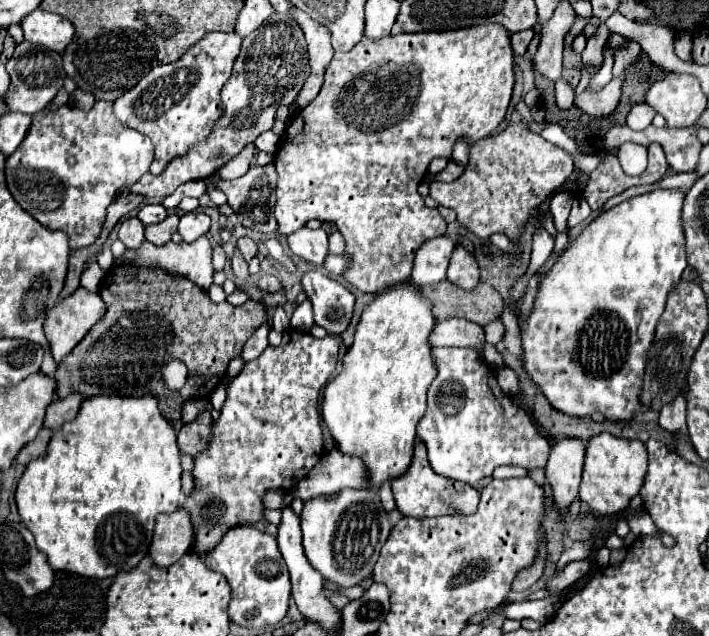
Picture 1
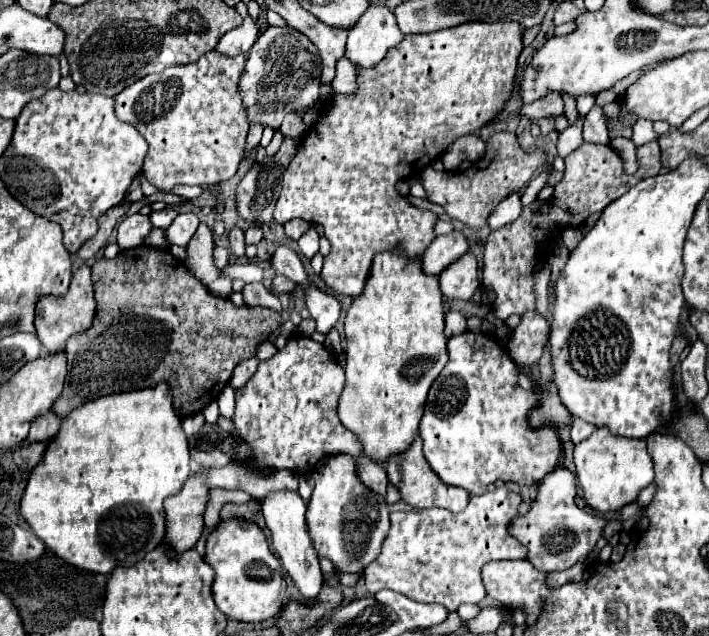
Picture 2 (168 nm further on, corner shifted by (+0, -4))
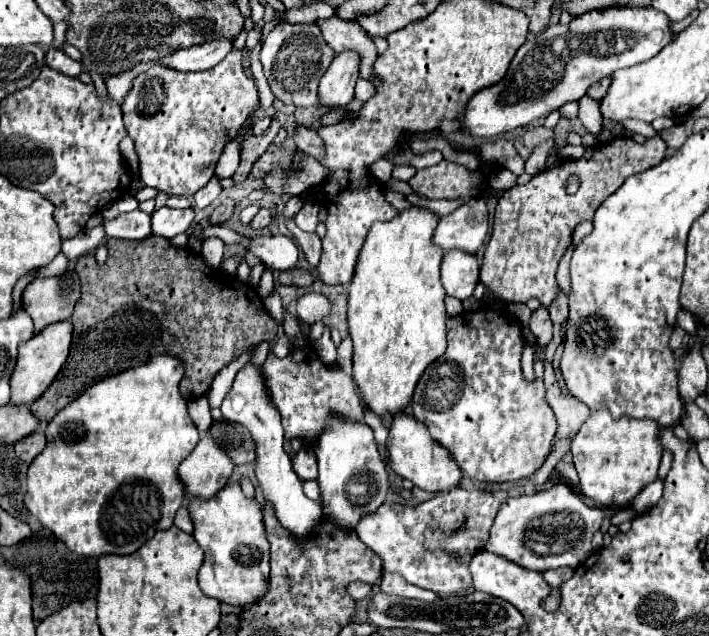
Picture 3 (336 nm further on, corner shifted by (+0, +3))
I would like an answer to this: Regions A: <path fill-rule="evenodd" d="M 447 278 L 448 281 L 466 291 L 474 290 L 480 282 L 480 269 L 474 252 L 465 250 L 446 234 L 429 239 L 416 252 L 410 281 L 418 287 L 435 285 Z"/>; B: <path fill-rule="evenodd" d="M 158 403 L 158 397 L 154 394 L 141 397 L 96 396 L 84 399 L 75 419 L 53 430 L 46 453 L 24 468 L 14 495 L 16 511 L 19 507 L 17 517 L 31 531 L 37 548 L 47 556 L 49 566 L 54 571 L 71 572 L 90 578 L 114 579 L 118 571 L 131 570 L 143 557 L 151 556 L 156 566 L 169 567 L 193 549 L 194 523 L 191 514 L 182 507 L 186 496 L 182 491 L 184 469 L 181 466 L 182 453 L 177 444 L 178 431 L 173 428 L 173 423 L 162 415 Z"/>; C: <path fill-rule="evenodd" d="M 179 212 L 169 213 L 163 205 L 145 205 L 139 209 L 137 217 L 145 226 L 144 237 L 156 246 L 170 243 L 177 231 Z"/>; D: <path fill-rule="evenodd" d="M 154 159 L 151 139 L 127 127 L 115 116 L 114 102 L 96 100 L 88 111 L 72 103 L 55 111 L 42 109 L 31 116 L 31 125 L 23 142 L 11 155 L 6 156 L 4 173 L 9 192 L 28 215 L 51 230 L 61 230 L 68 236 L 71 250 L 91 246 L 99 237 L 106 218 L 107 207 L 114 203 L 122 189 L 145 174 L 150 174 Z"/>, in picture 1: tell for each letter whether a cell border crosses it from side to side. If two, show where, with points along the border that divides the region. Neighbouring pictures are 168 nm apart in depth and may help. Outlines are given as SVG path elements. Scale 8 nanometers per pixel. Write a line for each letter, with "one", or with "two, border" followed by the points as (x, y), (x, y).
A: two, border (457, 244), (450, 254), (445, 272), (446, 277)
B: two, border (181, 507), (174, 511), (161, 513), (156, 518), (147, 551), (148, 555)
C: two, border (168, 212), (161, 221), (145, 226)
D: one

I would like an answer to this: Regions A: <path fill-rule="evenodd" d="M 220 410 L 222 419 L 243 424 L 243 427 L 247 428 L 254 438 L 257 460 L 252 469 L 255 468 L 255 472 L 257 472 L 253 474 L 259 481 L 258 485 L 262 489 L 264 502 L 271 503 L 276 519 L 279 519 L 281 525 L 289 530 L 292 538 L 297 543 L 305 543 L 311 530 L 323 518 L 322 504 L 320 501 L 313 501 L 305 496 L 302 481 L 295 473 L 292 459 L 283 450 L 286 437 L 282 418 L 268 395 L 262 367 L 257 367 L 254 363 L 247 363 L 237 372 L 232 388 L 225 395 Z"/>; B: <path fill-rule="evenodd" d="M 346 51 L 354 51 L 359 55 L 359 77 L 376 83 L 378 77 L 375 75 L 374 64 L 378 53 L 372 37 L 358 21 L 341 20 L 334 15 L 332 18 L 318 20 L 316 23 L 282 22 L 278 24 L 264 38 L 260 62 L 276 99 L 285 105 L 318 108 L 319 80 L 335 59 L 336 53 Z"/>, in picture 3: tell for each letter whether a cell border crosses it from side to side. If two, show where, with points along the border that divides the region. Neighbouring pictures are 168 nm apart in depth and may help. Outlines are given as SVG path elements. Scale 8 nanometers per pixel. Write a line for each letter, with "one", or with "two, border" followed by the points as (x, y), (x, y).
A: one
B: two, border (316, 22), (324, 41), (335, 53)

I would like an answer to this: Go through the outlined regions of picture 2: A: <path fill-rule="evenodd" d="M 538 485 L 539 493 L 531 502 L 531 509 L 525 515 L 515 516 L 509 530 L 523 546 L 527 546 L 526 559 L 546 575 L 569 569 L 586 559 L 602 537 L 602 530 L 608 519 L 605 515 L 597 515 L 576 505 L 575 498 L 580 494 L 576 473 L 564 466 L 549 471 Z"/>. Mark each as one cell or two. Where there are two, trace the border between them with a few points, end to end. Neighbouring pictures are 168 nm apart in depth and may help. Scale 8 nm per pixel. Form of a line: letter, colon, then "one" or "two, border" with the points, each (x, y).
A: one

